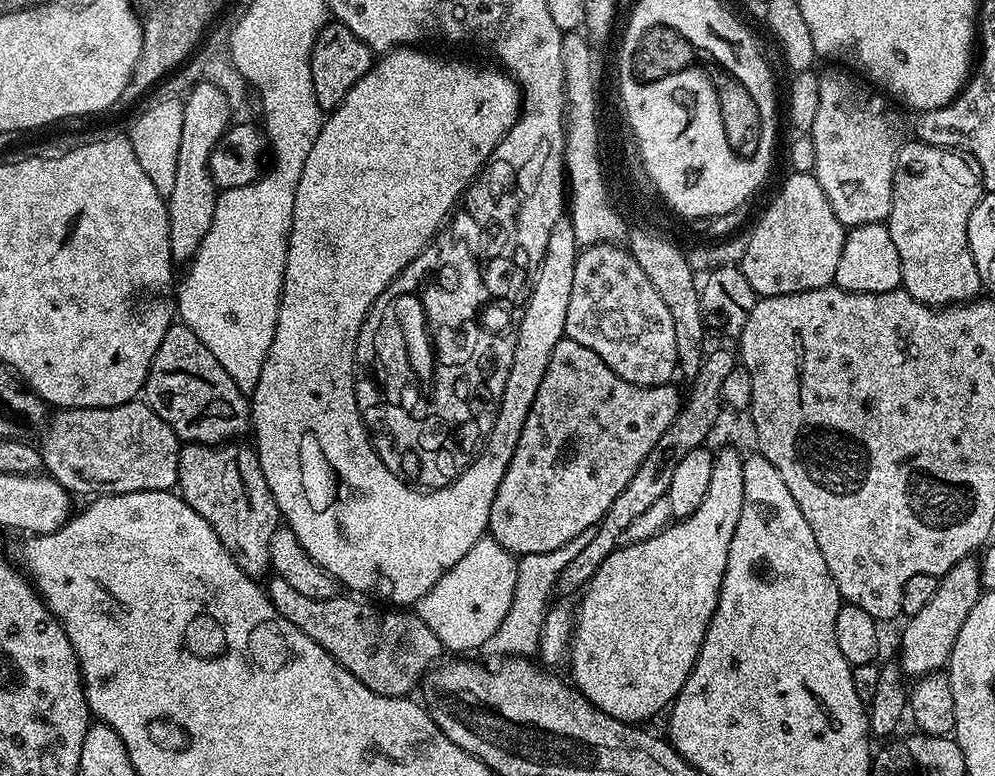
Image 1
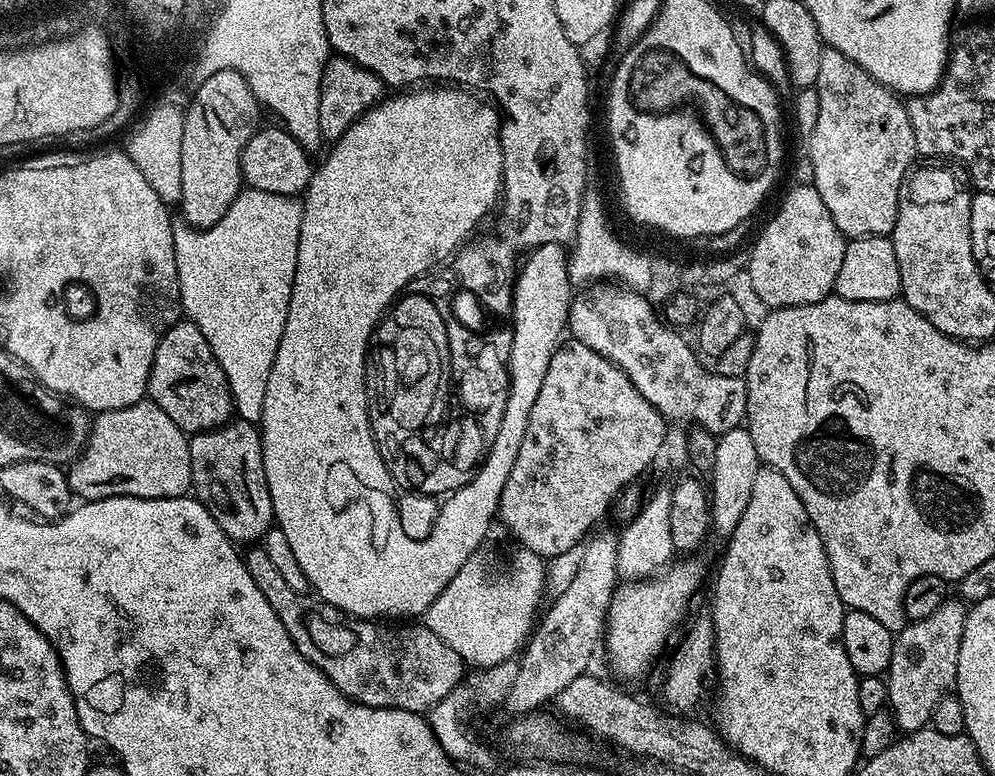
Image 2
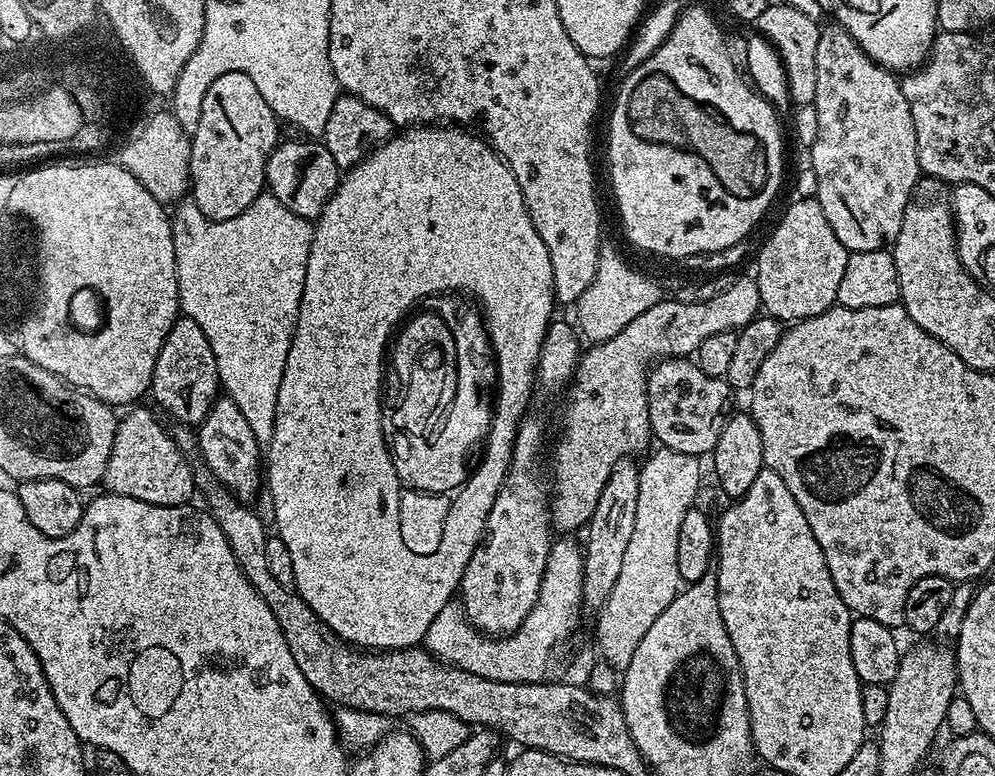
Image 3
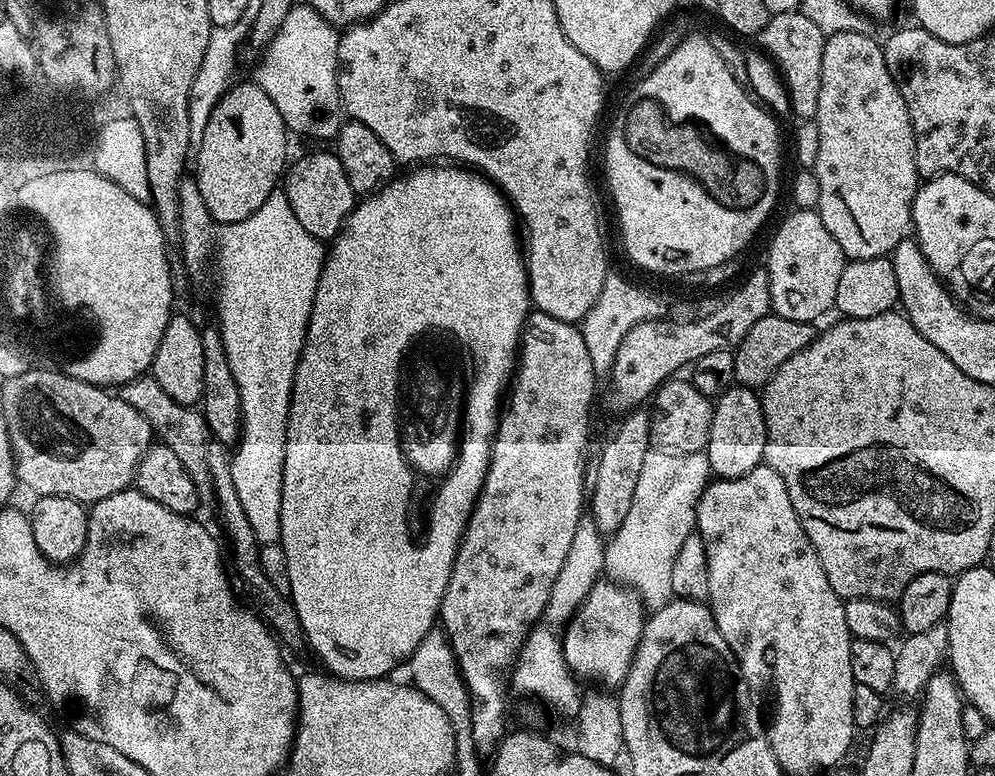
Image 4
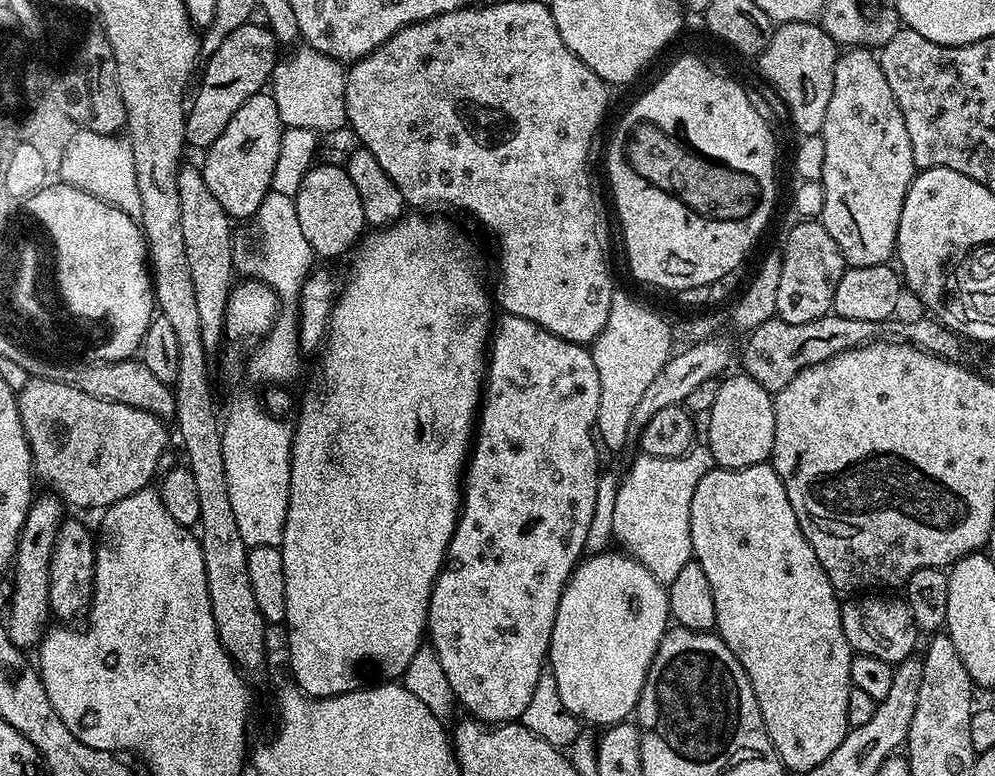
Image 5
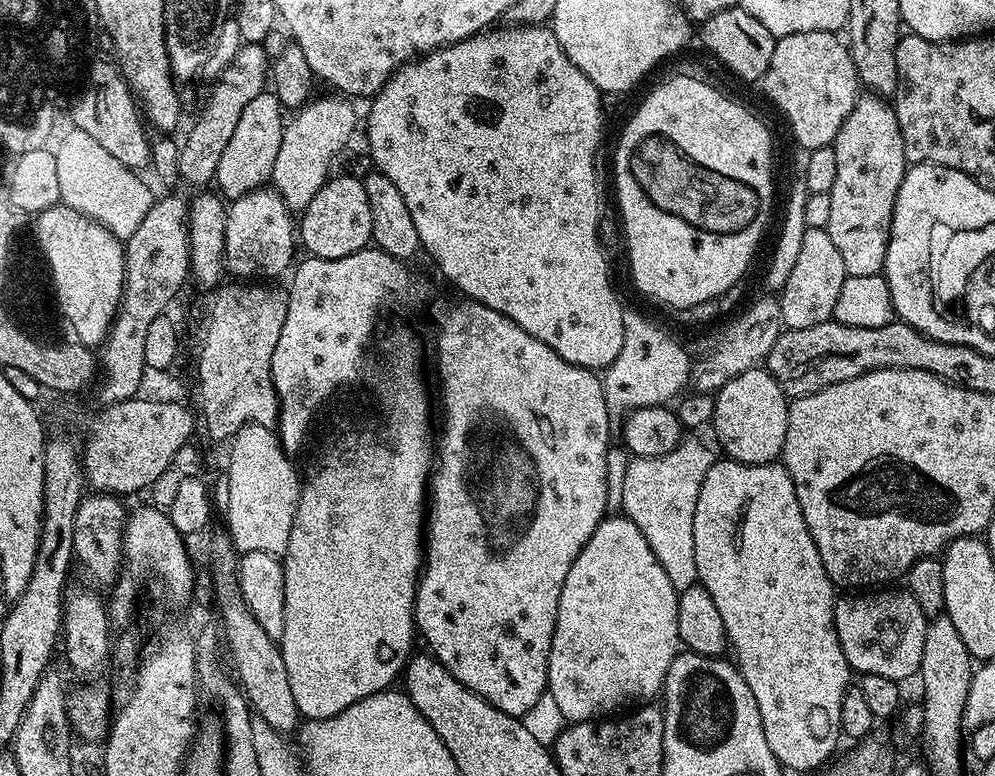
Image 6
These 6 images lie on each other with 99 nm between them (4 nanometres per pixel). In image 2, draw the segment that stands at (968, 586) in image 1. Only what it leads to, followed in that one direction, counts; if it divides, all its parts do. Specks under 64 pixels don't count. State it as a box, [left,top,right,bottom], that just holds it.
[886,598,968,733]

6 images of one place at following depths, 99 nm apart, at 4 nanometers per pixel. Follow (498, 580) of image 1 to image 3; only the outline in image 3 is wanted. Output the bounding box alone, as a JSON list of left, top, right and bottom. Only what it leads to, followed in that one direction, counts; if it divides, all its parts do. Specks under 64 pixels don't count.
[423,538,584,684]

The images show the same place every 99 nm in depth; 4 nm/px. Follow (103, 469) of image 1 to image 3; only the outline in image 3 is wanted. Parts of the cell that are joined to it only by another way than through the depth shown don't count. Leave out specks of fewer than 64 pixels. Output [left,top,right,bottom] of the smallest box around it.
[102,406,197,506]

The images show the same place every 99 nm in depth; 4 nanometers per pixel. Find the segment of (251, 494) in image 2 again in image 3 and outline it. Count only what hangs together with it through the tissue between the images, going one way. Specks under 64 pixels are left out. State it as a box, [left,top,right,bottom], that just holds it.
[198,394,262,502]

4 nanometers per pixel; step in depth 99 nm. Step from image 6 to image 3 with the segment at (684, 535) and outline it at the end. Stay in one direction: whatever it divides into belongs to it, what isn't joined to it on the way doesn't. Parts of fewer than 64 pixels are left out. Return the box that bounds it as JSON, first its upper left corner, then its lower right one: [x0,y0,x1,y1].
[596,447,701,670]

